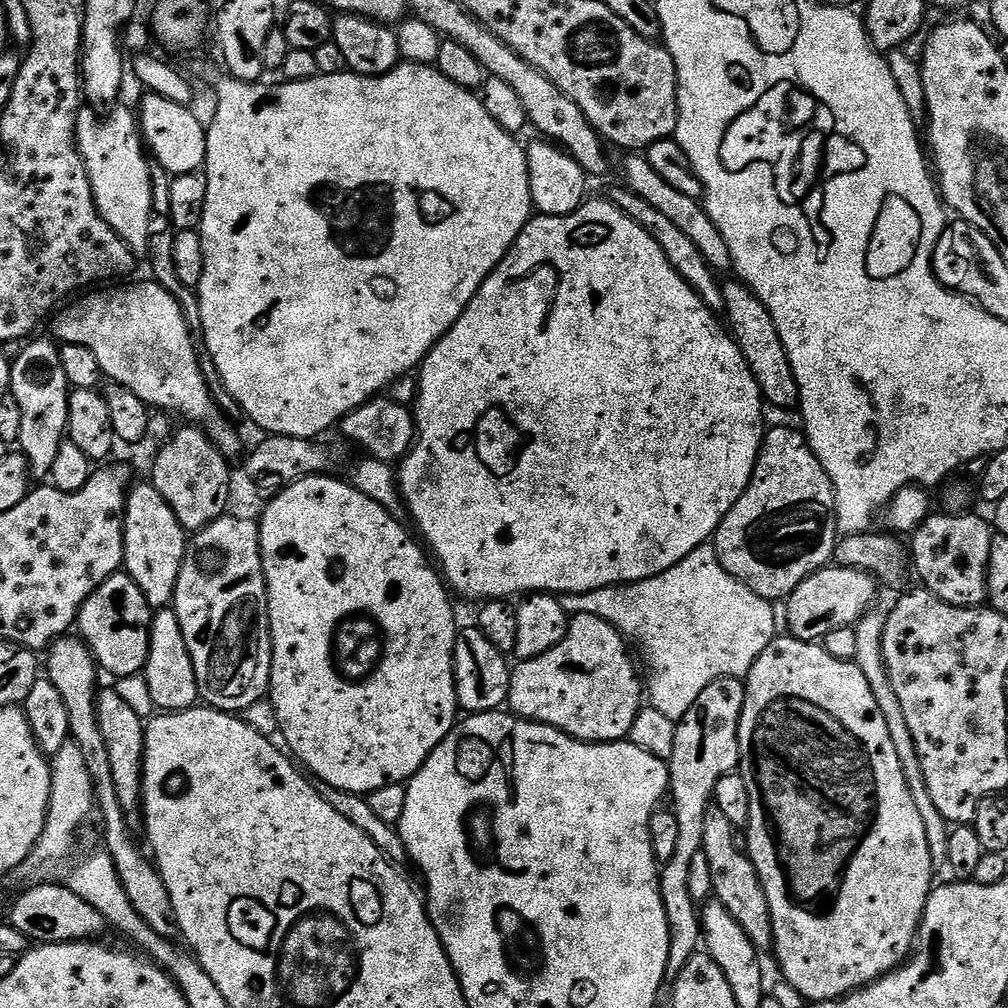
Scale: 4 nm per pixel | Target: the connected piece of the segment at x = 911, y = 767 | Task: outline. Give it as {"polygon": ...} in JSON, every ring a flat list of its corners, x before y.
{"polygon":[[875,604,864,613,863,618,858,625,858,650,856,651,855,663,858,670,862,670,866,680,870,683,870,690,877,699,878,710,882,713,882,718,886,721,886,728,893,739,894,750,898,754,898,760,902,765,903,777,906,778,906,784,910,788,911,798,914,799,914,806,918,809,918,814,922,817,923,825,926,826,927,844,930,846,933,867,942,868,948,863,949,844,948,838,950,828,947,821,942,818,938,812,930,792,926,789,925,778,923,776,919,756,915,748,915,742,911,736,910,728,906,724,906,716,899,705,898,696,894,693,894,688,890,685,887,670,885,670,884,655,882,654,882,634,885,632,886,618,888,617,887,605]]}

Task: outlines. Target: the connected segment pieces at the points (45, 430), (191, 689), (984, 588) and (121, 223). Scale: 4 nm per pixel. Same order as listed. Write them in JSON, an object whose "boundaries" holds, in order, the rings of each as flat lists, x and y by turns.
{"boundaries":[[[51,339,35,340,28,342,33,344,25,343,25,348,11,361,10,398,18,402,18,410,22,410,19,451,28,459,29,473,44,482,51,477,58,450,66,440,70,385,66,370,62,370,59,347]],[[171,607,159,609,153,615,149,628,149,656,145,662,142,675,150,686,150,695,153,698,153,706,161,713,181,712,187,708,197,707,200,700,198,690,198,678,194,674,194,662,190,658,190,650,186,650,186,638,182,638,182,626,178,626,178,618]],[[930,514,918,530,911,533,910,564,915,575,920,575,919,583,928,591,934,593,938,599,959,608,978,608,988,599,988,563,990,550,994,539,994,528,980,516,965,514,961,516,947,516,945,514]],[[123,106,113,108,103,118,91,110,81,111,76,117,76,147,84,160,84,169,88,172,88,181,100,217,119,234,133,252,147,253,149,236,154,231,154,174,152,170,148,170,150,162,142,143,137,113]]]}

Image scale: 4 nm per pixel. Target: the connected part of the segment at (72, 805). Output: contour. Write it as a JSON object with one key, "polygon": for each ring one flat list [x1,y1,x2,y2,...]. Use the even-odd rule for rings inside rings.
{"polygon":[[72,739,58,750,58,754,50,757,52,777,50,778,50,802,46,814,46,826,29,856,16,867,15,879,28,880,24,882,44,882,48,876,68,855,76,844,76,835,88,815,93,815,96,791,90,778,90,770,86,770,86,762,82,750]]}

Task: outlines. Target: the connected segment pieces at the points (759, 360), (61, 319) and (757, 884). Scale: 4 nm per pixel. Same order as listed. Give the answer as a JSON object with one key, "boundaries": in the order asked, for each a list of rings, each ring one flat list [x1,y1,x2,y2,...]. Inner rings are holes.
{"boundaries":[[[732,278,729,284,723,285,724,311,727,331,736,341,738,350,742,350,742,358,746,358,746,366,750,366,750,374,754,374,754,382,758,382,758,390,763,396,765,405,776,408,795,409,800,403,798,382,794,378,794,370,790,366,790,358,786,358,786,346,782,346,782,338,778,338,778,326,774,326,774,318,770,318,770,310,762,306,762,302,739,279]],[[155,282,112,287,116,286,105,287,108,288,105,292,89,291,76,298,81,300,73,299,64,306,69,308,61,307,55,313,51,335,57,341,81,344,86,350,94,350,101,373,111,383,121,384,126,390,138,394,149,409,165,408,168,412,185,416,189,425,199,426,207,432,212,445,225,458,238,455,240,436,212,399,200,369,201,357,192,345,193,331,176,297]],[[715,806,706,810,706,823,702,825,702,846,700,851,706,854,706,862,710,862,710,878,714,881,712,887,713,897,746,930,746,938,758,950,771,949,772,942,772,919,770,918,770,906,766,902,766,890,762,890,762,882,756,873,756,867,743,847,736,845,737,825,722,814]]]}

